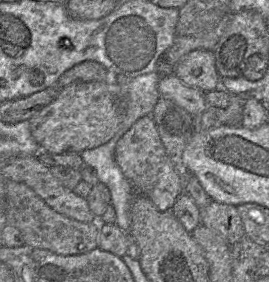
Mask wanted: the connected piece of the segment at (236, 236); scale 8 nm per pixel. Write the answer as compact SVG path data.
M212 201L208 206L199 208L199 213L201 224L220 233L231 246L246 236L243 222L238 213L237 207L234 205Z

